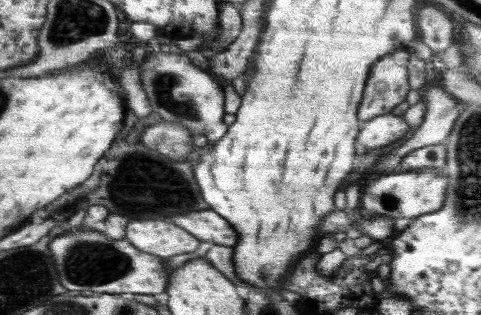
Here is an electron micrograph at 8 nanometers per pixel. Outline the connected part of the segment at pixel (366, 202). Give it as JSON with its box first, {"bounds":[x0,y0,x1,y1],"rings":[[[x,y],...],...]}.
{"bounds":[361,170,447,218],"rings":[[[411,170],[399,172],[399,174],[385,174],[377,178],[361,196],[361,206],[366,212],[387,218],[415,218],[427,213],[434,213],[443,206],[445,200],[445,190],[447,190],[447,178],[441,176],[437,170]]]}

